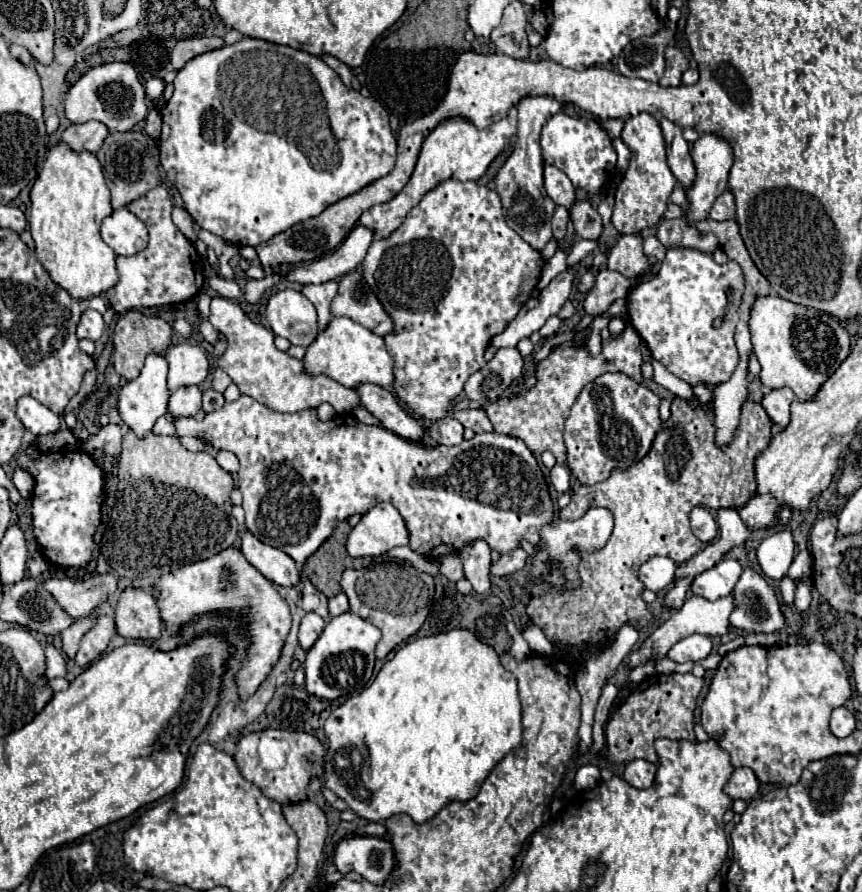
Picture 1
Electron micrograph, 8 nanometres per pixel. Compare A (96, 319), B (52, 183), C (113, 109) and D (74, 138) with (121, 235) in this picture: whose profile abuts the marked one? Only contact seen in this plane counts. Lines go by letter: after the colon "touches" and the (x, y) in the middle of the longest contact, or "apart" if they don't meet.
A: apart
B: touches (101, 235)
C: apart
D: apart

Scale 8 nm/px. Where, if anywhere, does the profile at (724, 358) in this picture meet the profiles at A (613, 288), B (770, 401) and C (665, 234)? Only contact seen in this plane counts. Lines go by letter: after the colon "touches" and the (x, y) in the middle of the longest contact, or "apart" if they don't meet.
A: touches (630, 289)
B: apart
C: touches (691, 248)

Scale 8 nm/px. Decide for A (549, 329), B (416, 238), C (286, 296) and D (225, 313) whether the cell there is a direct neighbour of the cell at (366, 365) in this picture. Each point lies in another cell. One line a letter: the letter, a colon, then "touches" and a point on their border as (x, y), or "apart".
A: apart
B: touches (392, 361)
C: touches (313, 341)
D: touches (325, 376)

